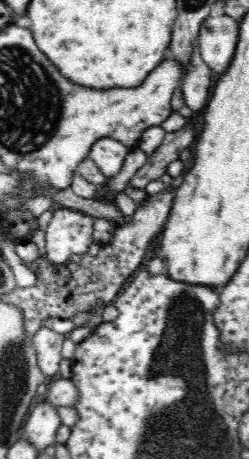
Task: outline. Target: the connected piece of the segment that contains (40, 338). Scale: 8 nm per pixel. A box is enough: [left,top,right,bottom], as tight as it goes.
[33,327,66,376]

